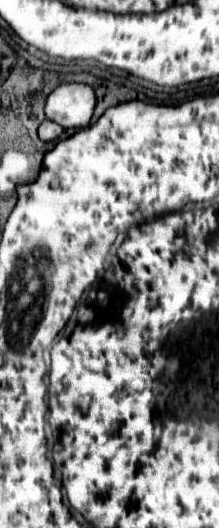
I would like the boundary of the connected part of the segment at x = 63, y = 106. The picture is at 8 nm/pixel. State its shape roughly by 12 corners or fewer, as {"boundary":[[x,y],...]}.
{"boundary":[[62,84],[46,100],[46,120],[88,126],[96,106],[88,84]]}

